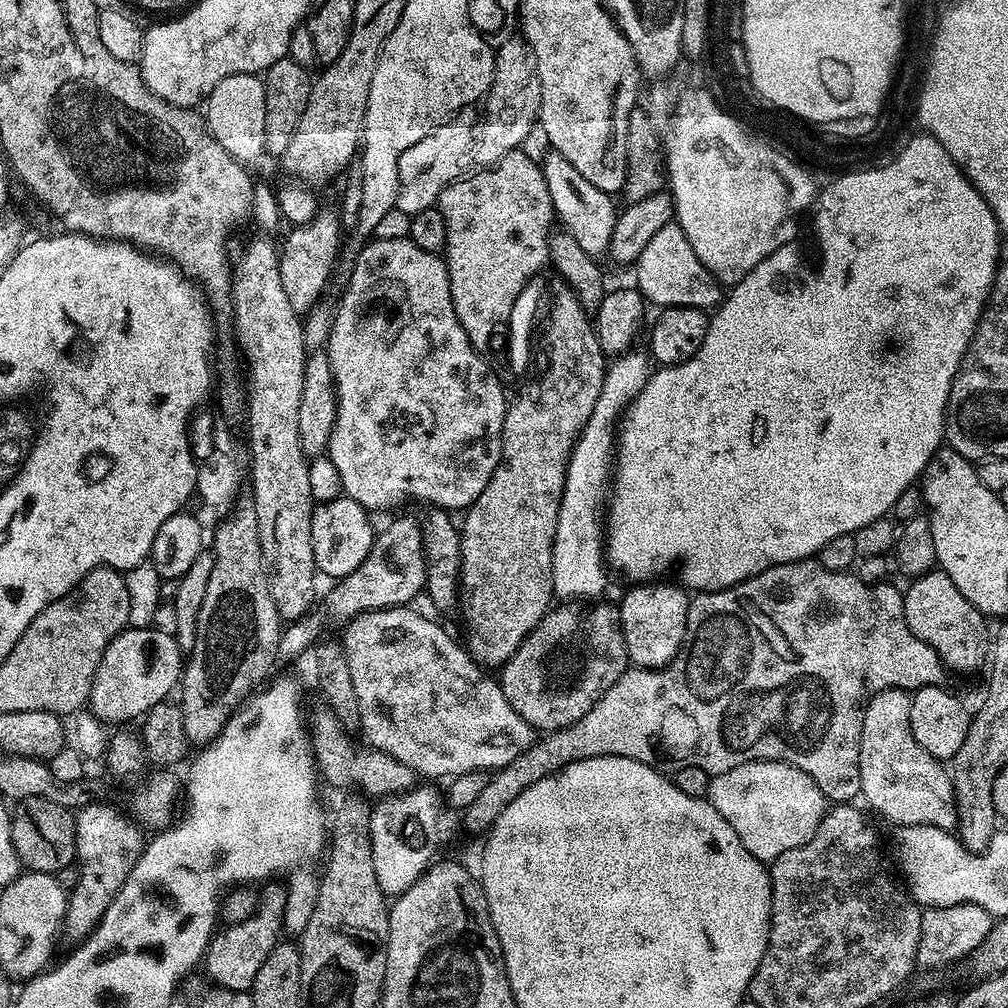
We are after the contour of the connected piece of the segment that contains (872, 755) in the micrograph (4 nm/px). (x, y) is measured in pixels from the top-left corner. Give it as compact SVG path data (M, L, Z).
M887 688L876 693L865 703L864 717L862 718L862 734L860 735L860 777L862 778L862 786L860 787L863 799L868 799L868 804L876 812L881 812L888 820L893 820L896 826L907 826L909 824L925 824L926 826L934 826L945 830L955 829L956 826L956 792L952 788L952 778L949 769L945 767L941 761L934 759L930 754L926 754L926 750L922 750L922 746L918 746L918 742L914 738L914 734L910 730L910 702L911 695L903 688Z

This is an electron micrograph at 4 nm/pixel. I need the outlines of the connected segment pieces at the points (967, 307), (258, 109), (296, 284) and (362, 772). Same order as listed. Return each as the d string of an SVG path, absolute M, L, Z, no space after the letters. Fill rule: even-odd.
M918 140L918 141L916 141L916 145L914 145L914 146L913 146L913 147L912 147L912 148L910 148L910 149L909 149L909 150L908 150L908 153L907 153L907 154L906 154L906 155L904 155L904 156L900 156L900 161L898 161L898 163L897 163L897 165L893 165L893 166L892 166L892 168L891 168L891 170L886 170L886 171L885 171L885 172L863 172L863 173L862 173L862 174L861 174L861 175L856 175L856 176L848 176L848 178L847 178L847 179L843 179L843 178L838 178L838 179L836 179L836 180L835 180L835 179L833 179L833 178L832 178L832 179L829 179L829 180L828 180L828 182L829 182L829 184L828 184L828 185L826 185L826 186L825 186L825 188L823 188L823 187L821 187L821 188L820 188L820 189L819 189L819 192L818 192L818 199L817 199L817 200L816 200L816 201L815 201L815 204L814 204L814 212L817 212L817 216L816 216L816 236L817 236L817 238L818 238L818 239L820 239L820 273L818 273L818 274L817 274L817 276L816 276L816 277L814 277L814 278L813 278L813 280L812 280L812 281L808 281L808 280L806 280L806 281L804 281L804 282L802 282L802 281L800 281L800 280L799 280L799 278L798 278L798 277L796 277L796 247L797 247L797 245L796 245L796 244L795 244L795 243L791 243L791 244L784 244L784 245L783 245L783 246L782 246L782 247L780 247L780 248L779 248L779 249L778 249L778 250L774 250L774 254L770 254L770 258L762 258L762 262L758 262L758 266L754 266L754 270L750 270L750 274L746 274L746 278L742 278L742 282L738 282L738 283L737 283L737 284L734 284L734 285L731 285L731 288L730 288L730 291L729 291L729 292L732 292L732 293L730 293L730 294L729 294L729 296L728 296L728 293L727 293L727 296L726 296L726 299L723 299L723 300L722 300L722 301L721 301L721 302L720 302L720 304L719 304L719 306L718 306L718 307L717 307L717 308L716 308L716 309L715 309L715 311L713 311L713 312L712 312L712 313L711 313L711 316L710 316L710 319L709 319L709 322L708 322L708 329L707 329L707 330L706 330L706 342L702 342L702 346L701 346L701 347L700 347L700 349L699 349L699 350L698 350L698 354L694 354L694 358L693 358L693 359L692 359L692 360L687 360L687 361L686 361L686 362L682 362L682 363L681 363L681 364L669 364L669 365L667 365L667 366L660 366L660 367L657 367L657 368L656 368L656 369L655 369L655 371L653 371L653 372L652 372L652 373L651 373L651 375L649 375L649 378L648 378L648 381L647 381L647 382L646 382L646 386L645 386L645 387L644 387L644 389L643 389L643 391L641 391L641 392L640 392L640 393L639 393L639 395L637 395L637 396L636 396L636 397L635 397L635 399L634 399L634 400L633 400L633 402L632 402L632 404L630 404L630 405L629 405L629 408L628 408L628 411L627 411L627 412L626 412L626 413L625 413L625 416L624 416L624 419L623 419L623 422L622 422L622 435L621 435L621 436L620 436L620 437L619 437L619 440L618 440L618 471L617 471L617 472L616 472L616 473L615 473L615 476L614 476L614 493L613 493L613 494L612 494L612 495L611 495L611 498L610 498L610 509L609 509L609 512L608 512L608 539L607 539L607 542L606 542L606 556L607 556L607 559L608 559L608 560L609 560L609 561L610 561L610 564L611 564L611 567L612 567L612 564L613 564L613 566L614 566L614 567L616 567L616 568L621 568L621 570L622 570L622 571L624 571L624 572L625 572L625 574L626 574L626 575L628 575L628 576L629 576L629 578L630 578L630 579L629 579L629 581L632 581L632 582L648 582L648 581L651 581L651 580L652 580L652 579L653 579L653 578L656 578L656 577L659 577L659 576L656 576L656 575L658 575L658 574L659 574L659 572L664 572L664 571L666 571L666 570L667 570L667 568L673 568L673 570L674 570L674 571L676 571L676 572L677 572L677 574L678 574L678 575L680 575L680 577L678 577L678 580L679 580L679 583L680 583L680 584L681 584L681 585L683 585L683 587L684 587L684 588L685 588L685 589L688 589L688 590L695 590L695 591L696 591L696 592L697 592L697 593L702 593L702 592L717 592L717 591L718 591L718 590L722 590L722 589L723 589L723 588L729 588L729 587L730 587L730 586L734 586L734 585L735 585L735 584L741 584L741 583L742 583L742 581L744 581L744 580L749 580L749 578L750 578L750 577L751 577L751 576L757 576L757 574L759 574L759 572L765 572L765 571L766 571L766 569L767 569L767 568L771 568L771 567L772 567L772 565L774 565L774 564L788 564L788 563L789 563L789 562L790 562L790 561L792 561L792 560L806 560L806 559L809 559L809 558L812 558L812 557L815 557L815 556L816 556L816 555L817 555L817 553L819 553L819 550L820 550L820 548L821 548L821 547L822 547L822 546L826 546L826 542L830 542L830 538L838 538L838 537L839 537L839 536L846 536L846 535L849 535L849 534L855 534L855 532L857 532L857 531L858 531L858 529L860 529L860 528L861 528L861 527L862 527L862 526L866 526L866 525L867 525L867 524L869 524L869 523L870 523L870 522L874 522L874 521L875 521L875 520L878 520L878 519L881 519L881 518L884 518L884 517L887 517L887 516L888 516L888 515L889 515L889 513L891 513L891 510L892 510L892 507L893 507L893 506L894 506L894 502L898 502L898 494L902 494L902 490L906 490L906 489L907 489L907 488L911 488L911 487L913 487L913 484L914 484L914 482L916 482L916 481L919 481L919 480L920 480L920 479L921 479L921 477L923 477L923 474L924 474L924 468L925 468L925 466L927 466L927 464L929 464L929 462L930 462L930 461L931 461L931 460L932 460L932 457L933 457L933 456L935 456L935 455L936 455L936 453L937 453L937 452L939 452L939 451L940 451L940 449L941 449L941 447L942 447L942 441L943 441L943 440L944 440L944 439L945 439L945 436L946 436L946 417L947 417L947 414L948 414L948 399L949 399L949 398L950 398L950 390L951 390L951 389L952 389L952 380L953 380L953 379L954 379L954 377L955 377L955 376L956 376L956 373L957 373L957 372L959 372L959 370L960 370L960 364L961 364L961 363L962 363L962 362L963 362L963 361L964 361L964 355L966 355L966 354L967 354L967 352L968 352L968 348L969 348L969 346L971 346L971 344L972 344L972 339L973 339L973 338L974 338L974 334L975 334L975 333L976 333L976 327L977 327L977 326L979 326L979 324L980 324L980 318L981 318L981 316L983 316L983 315L984 315L984 313L985 313L985 311L986 311L986 305L987 305L987 303L988 303L988 301L989 301L989 299L990 299L990 297L991 297L991 294L992 294L992 283L993 283L993 282L994 282L994 281L995 281L995 280L996 280L996 266L997 266L997 264L999 264L999 263L1000 263L1000 245L1001 245L1001 243L1002 243L1002 233L1001 233L1001 230L1000 230L1000 228L999 228L999 224L998 224L998 222L997 222L997 221L996 221L996 218L995 218L995 216L994 216L994 214L993 214L993 213L992 213L992 212L991 212L991 208L990 208L990 206L989 206L989 205L988 205L988 204L987 204L987 202L986 202L986 201L984 201L984 198L983 198L983 196L982 196L982 194L980 194L980 193L979 193L979 191L978 191L978 190L977 190L977 189L976 189L976 188L975 188L975 187L974 187L974 186L973 186L973 184L972 184L972 183L971 183L971 181L970 181L970 180L969 180L969 179L968 179L968 177L966 177L966 176L965 176L965 175L964 175L964 171L963 171L963 169L961 169L961 168L960 168L960 167L959 167L959 166L954 166L954 165L953 165L953 164L952 164L952 162L951 162L951 161L950 161L950 160L948 160L948 156L943 156L943 154L942 154L942 151L941 151L941 149L940 149L940 148L939 148L939 147L938 147L938 146L933 146L933 145L932 145L932 140Z
M255 73L224 78L206 97L205 124L220 146L243 166L265 155L266 106L263 79Z
M321 207L310 218L310 222L297 224L292 233L284 240L284 248L279 249L280 273L282 274L282 290L286 290L286 298L290 298L290 306L301 314L307 314L317 305L336 264L336 254L340 250L340 213L335 207Z
M323 710L317 714L316 717L311 717L310 720L310 735L312 738L312 752L316 755L316 765L321 777L324 776L336 788L353 788L353 793L359 794L364 798L387 798L395 797L407 793L409 789L417 783L418 777L416 773L412 772L406 766L402 766L402 762L398 762L394 758L390 758L382 750L373 748L367 742L361 742L359 739L351 740L348 737L348 732L344 728L345 725L341 719L332 711Z

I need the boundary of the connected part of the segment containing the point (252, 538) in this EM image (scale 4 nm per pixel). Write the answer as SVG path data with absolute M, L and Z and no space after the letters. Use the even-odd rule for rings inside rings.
M250 506L239 508L235 509L237 512L230 520L217 526L213 540L211 537L210 551L216 555L214 570L206 585L206 595L202 597L202 610L198 610L198 630L194 646L187 653L182 683L178 688L178 703L184 711L185 738L192 746L209 744L226 726L236 709L273 675L272 667L278 664L282 617L274 606L274 598L268 589L256 511Z

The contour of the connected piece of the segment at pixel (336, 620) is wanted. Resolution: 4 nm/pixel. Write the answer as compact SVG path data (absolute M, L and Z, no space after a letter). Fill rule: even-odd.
M406 516L394 519L381 533L373 537L370 554L358 570L341 577L322 605L327 621L345 627L355 616L378 609L403 607L427 587L427 556L424 554L423 529Z

